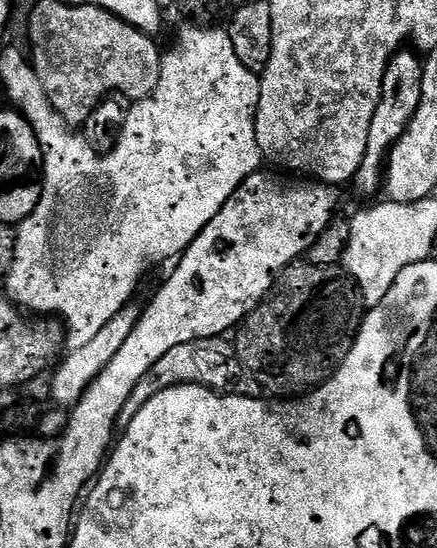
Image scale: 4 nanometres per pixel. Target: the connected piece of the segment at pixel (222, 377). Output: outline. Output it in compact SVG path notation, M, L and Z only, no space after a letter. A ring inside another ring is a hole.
M222 336L204 340L188 340L188 344L180 344L178 347L172 348L172 352L160 356L160 360L156 360L156 364L152 364L152 368L148 368L148 372L144 372L144 380L140 380L140 384L136 384L136 388L132 388L132 396L128 396L128 404L124 404L124 408L118 416L117 425L122 428L127 426L136 416L136 412L140 412L140 408L144 408L144 404L148 404L148 400L152 400L152 396L156 396L168 388L206 386L210 390L226 392L233 387L230 385L237 380L238 374L240 375L240 363L238 354L234 351L233 341Z

